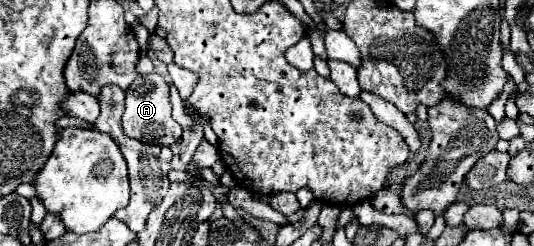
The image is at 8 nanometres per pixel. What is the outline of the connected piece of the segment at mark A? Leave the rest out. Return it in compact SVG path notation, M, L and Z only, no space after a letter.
M158 73L142 75L128 89L128 93L126 93L126 109L124 109L124 115L122 115L122 129L132 139L166 147L174 145L182 137L182 127L172 119L170 87Z

